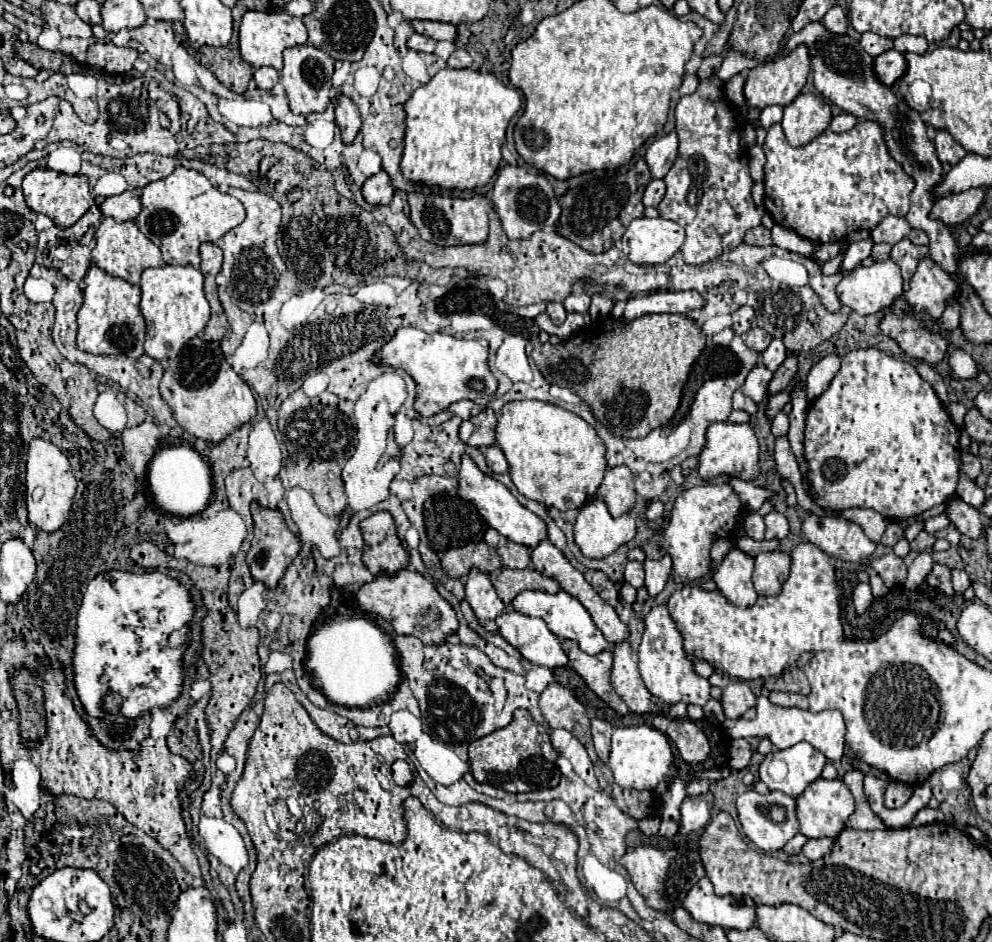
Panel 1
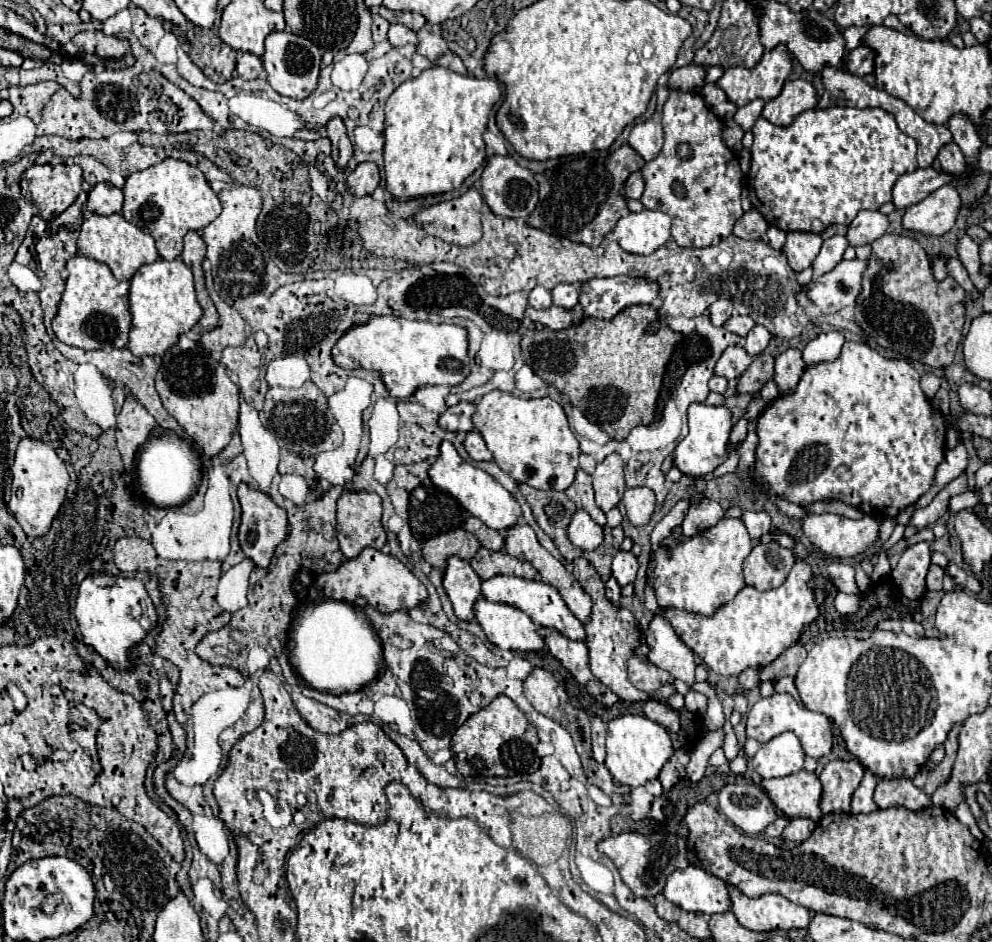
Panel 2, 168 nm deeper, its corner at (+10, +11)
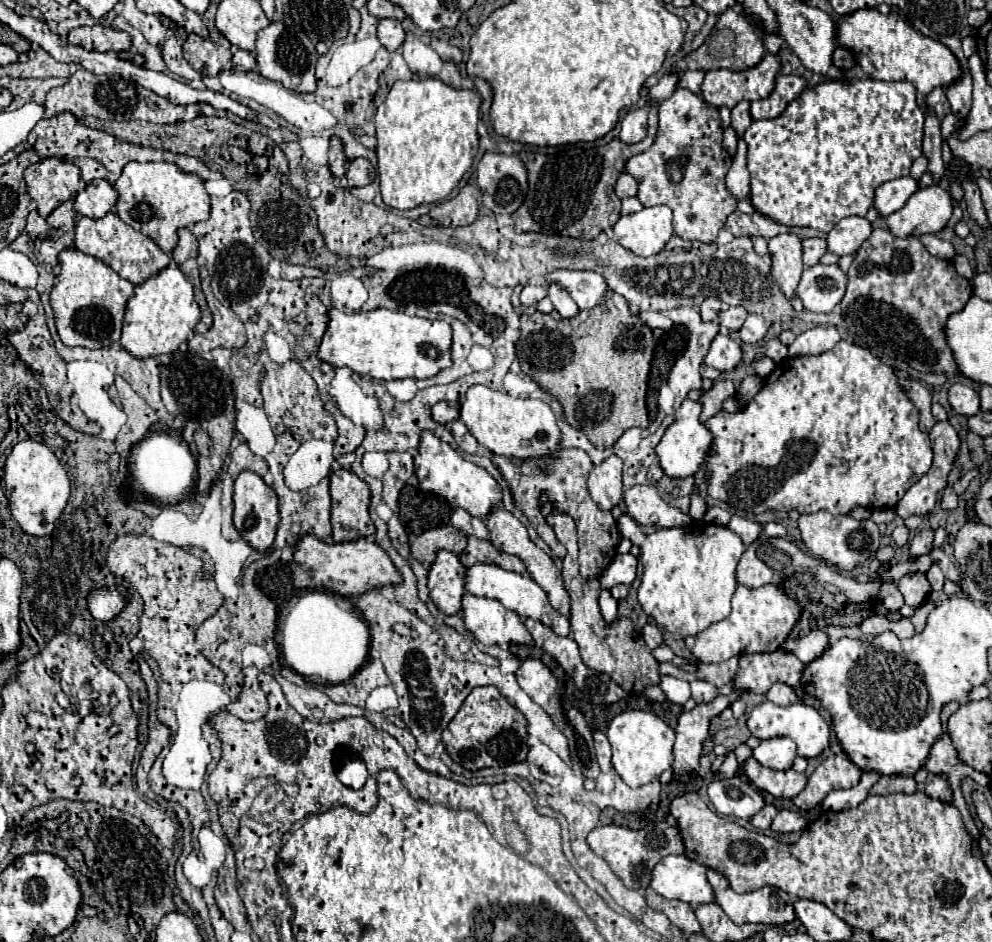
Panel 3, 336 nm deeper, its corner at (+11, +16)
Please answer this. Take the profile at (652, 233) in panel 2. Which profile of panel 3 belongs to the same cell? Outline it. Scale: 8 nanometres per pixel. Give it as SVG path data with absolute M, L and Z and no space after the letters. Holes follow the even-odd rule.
M652 206L634 214L620 216L614 224L614 240L638 256L654 256L672 238L672 210Z

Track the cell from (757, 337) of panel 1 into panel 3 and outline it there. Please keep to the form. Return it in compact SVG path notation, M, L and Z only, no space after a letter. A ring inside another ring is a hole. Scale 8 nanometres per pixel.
M728 306L720 312L718 322L722 330L740 330L746 318L748 318L748 310L744 306Z

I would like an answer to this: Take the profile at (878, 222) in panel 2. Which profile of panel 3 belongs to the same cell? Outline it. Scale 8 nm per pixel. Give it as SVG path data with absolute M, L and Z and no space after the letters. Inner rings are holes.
M848 216L840 220L830 232L828 232L828 252L834 252L838 256L854 254L862 242L872 234L872 222L862 216Z

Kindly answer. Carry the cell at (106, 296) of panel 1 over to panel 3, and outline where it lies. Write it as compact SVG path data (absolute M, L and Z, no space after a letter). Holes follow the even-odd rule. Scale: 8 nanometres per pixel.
M76 248L58 254L60 274L50 294L50 306L56 318L56 330L66 346L102 348L120 340L124 308L134 294L134 284L120 278L108 264Z

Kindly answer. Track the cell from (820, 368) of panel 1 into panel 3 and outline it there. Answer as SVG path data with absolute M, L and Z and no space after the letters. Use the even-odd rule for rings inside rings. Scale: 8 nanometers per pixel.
M818 326L812 330L802 332L790 346L788 354L792 358L796 356L812 356L812 354L824 354L832 350L840 342L840 334L834 326Z

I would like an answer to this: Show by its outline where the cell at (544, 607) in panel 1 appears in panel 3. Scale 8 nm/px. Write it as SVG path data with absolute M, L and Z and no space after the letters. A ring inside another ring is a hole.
M476 564L476 566L468 568L464 588L466 588L466 592L470 592L474 596L486 596L486 598L500 600L508 610L518 612L522 618L532 618L532 620L538 620L538 622L550 626L558 636L570 636L570 620L566 616L562 616L560 612L556 612L556 608L552 608L546 592L532 580L530 574L508 572L496 564Z

